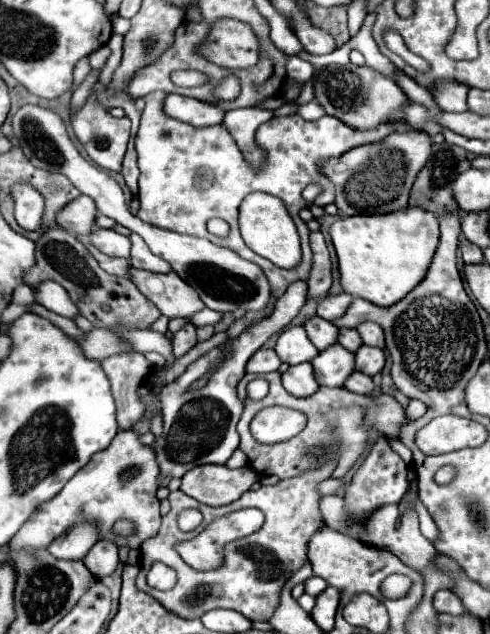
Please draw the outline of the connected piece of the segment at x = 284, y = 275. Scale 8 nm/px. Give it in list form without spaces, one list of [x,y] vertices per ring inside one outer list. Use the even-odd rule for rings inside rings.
[[[155,91],[145,97],[145,111],[141,117],[141,125],[135,139],[135,149],[139,153],[139,193],[137,199],[141,201],[141,209],[137,217],[149,225],[193,235],[193,237],[205,237],[213,241],[215,245],[229,247],[243,259],[249,259],[257,263],[263,273],[269,279],[273,297],[279,297],[285,293],[287,285],[291,285],[297,279],[307,279],[311,269],[311,249],[309,249],[309,229],[305,221],[299,219],[299,211],[307,207],[307,203],[301,197],[301,191],[317,183],[321,186],[321,194],[315,199],[317,206],[324,207],[335,200],[333,183],[319,171],[317,163],[325,157],[337,157],[357,145],[379,141],[393,131],[409,127],[409,123],[403,121],[383,121],[383,125],[377,125],[375,129],[359,131],[351,129],[351,125],[345,125],[337,117],[323,115],[317,121],[303,121],[299,115],[289,117],[273,117],[267,123],[263,123],[257,129],[255,143],[265,153],[263,163],[259,167],[253,167],[245,157],[239,145],[233,141],[229,131],[223,125],[215,127],[191,127],[187,123],[181,123],[177,119],[171,119],[163,113],[163,99],[165,93]],[[253,191],[263,191],[269,195],[279,197],[291,219],[297,225],[297,231],[301,235],[301,247],[303,247],[303,259],[295,269],[279,269],[271,261],[257,257],[241,239],[239,223],[237,223],[237,209],[245,195]],[[219,217],[229,223],[231,231],[227,237],[217,237],[207,231],[207,221]]]

